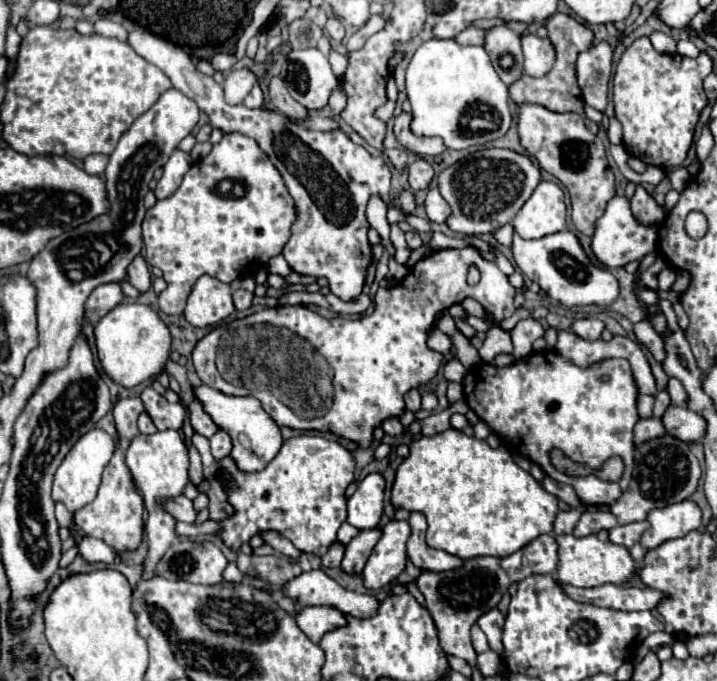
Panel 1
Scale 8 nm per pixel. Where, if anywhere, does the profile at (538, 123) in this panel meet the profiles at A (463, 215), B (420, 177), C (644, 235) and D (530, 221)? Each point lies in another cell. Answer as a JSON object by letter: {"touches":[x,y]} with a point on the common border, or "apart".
{"A":{"touches":[535,162]},"B":"apart","C":{"touches":[602,214]},"D":{"touches":[559,184]}}

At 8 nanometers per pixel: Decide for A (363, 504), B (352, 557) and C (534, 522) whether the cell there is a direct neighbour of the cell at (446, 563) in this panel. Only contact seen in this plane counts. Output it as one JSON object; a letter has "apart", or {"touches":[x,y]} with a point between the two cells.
{"A":"apart","B":"apart","C":{"touches":[432,546]}}

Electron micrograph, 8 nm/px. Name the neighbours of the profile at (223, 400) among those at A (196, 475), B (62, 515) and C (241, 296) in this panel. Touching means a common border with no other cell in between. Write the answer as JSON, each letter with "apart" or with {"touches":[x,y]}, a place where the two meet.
{"A":"apart","B":"apart","C":"apart"}

